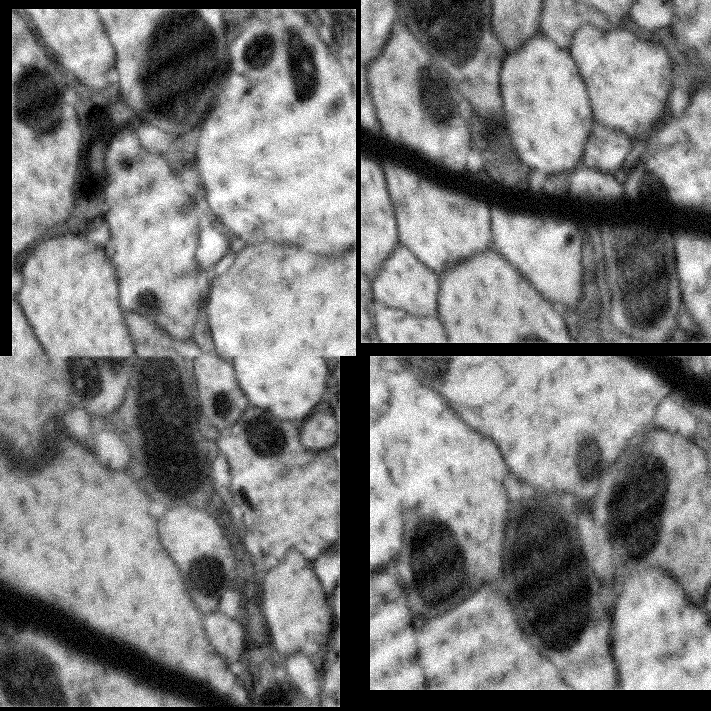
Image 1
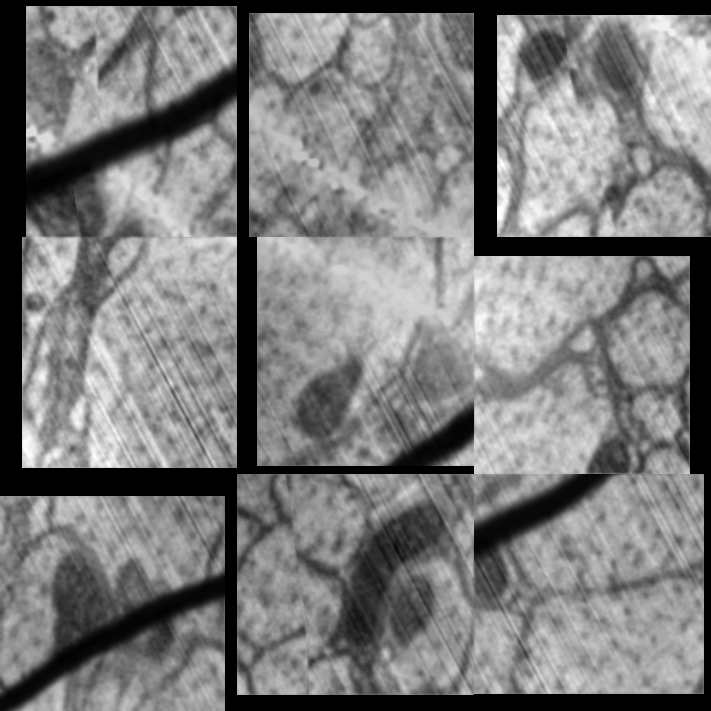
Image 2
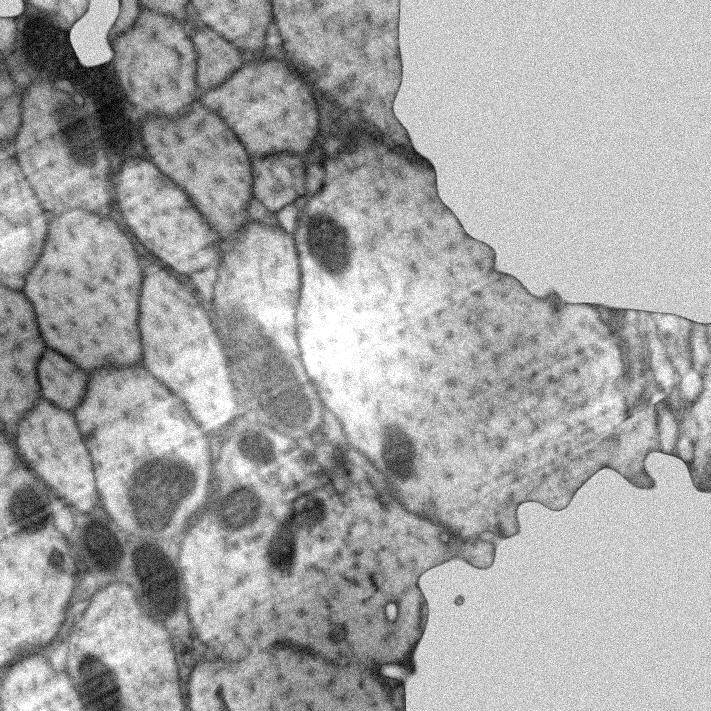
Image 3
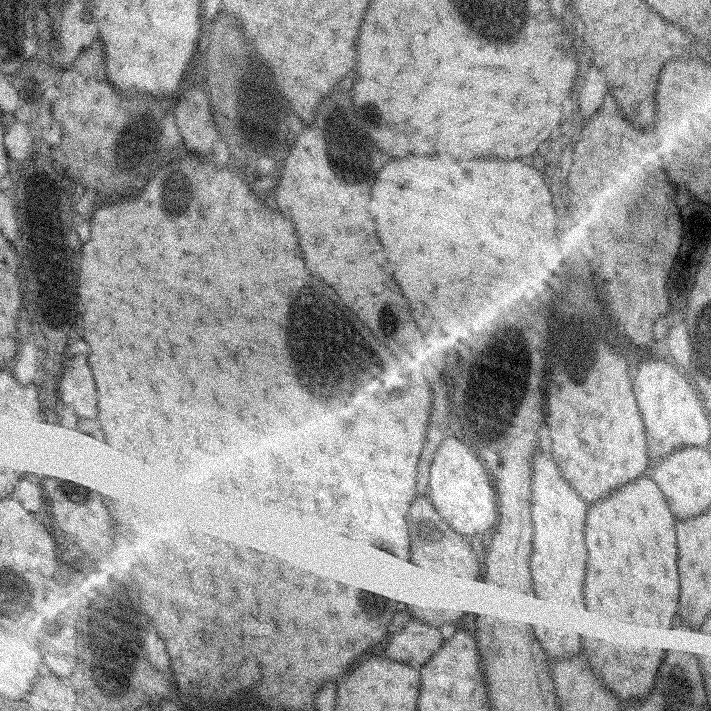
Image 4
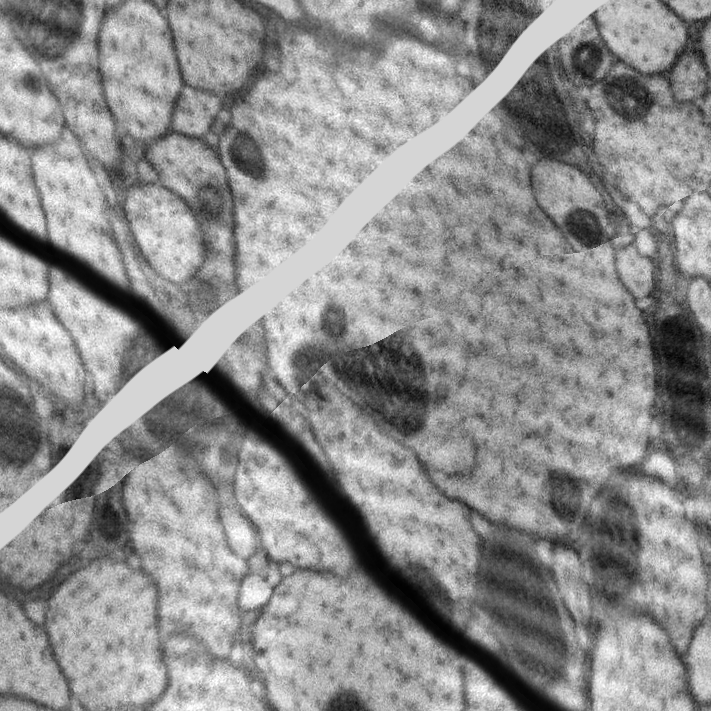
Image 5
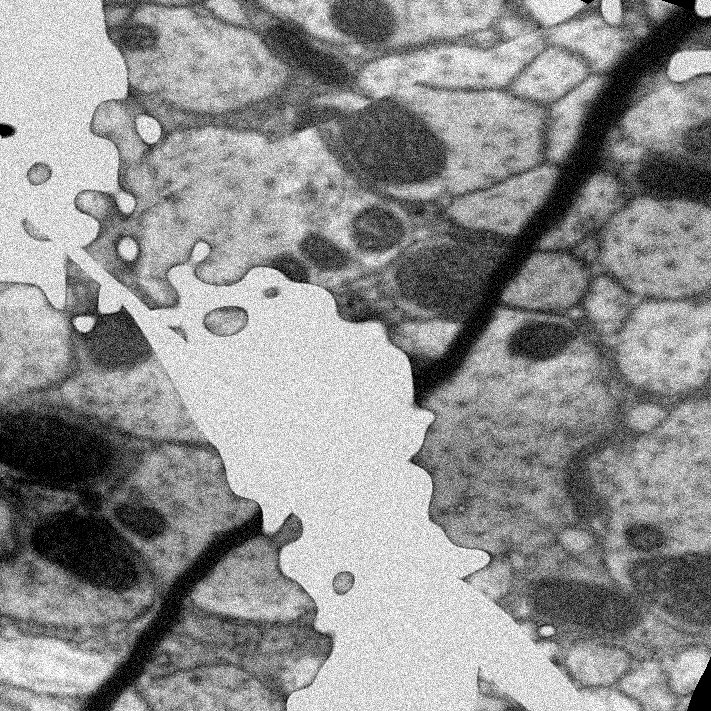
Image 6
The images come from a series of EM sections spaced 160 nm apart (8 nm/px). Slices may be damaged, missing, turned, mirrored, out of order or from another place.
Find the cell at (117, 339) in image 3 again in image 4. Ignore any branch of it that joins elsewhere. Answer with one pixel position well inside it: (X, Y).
(629, 590)

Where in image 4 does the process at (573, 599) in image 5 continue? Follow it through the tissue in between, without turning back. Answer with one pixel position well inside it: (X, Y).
(191, 113)

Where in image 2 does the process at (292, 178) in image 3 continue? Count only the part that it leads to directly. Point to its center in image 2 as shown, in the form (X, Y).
(659, 411)

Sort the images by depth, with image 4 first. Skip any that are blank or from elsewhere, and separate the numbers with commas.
4, 5, 1, 6, 2, 3

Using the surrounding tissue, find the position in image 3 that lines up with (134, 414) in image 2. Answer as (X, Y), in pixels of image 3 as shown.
(580, 432)

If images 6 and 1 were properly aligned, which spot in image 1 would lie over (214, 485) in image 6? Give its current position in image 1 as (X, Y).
(526, 422)

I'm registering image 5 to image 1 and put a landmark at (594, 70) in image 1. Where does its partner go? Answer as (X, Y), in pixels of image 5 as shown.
(192, 47)

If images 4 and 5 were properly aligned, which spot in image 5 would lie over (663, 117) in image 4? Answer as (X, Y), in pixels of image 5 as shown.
(157, 629)

